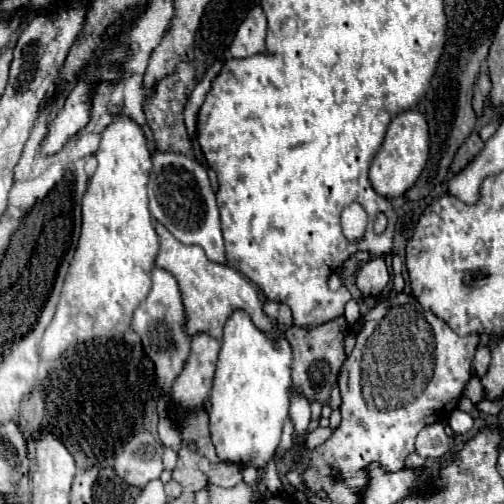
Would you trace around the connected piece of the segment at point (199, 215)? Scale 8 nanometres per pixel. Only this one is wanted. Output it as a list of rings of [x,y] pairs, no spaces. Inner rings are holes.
[[[155,152],[149,178],[149,208],[155,220],[159,220],[177,240],[183,244],[197,244],[205,250],[209,260],[227,264],[215,194],[207,170],[197,160],[175,152]]]

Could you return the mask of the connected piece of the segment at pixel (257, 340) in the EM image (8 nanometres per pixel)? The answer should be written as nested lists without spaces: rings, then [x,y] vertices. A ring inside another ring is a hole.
[[[235,310],[227,324],[225,334],[221,340],[221,352],[215,366],[213,376],[213,390],[211,390],[211,406],[209,406],[209,418],[211,418],[211,440],[217,450],[217,456],[223,462],[233,462],[239,466],[265,466],[271,458],[275,448],[281,440],[281,428],[289,414],[289,398],[291,398],[291,346],[285,338],[285,330],[277,324],[275,326],[275,338],[259,330],[251,316],[247,312]]]

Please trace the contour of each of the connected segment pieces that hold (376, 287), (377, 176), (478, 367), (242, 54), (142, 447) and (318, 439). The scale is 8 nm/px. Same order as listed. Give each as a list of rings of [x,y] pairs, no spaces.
[[[371,258],[357,272],[357,288],[363,294],[377,296],[387,286],[387,282],[389,282],[389,270],[383,258]]]
[[[415,110],[397,114],[389,124],[383,146],[377,152],[369,170],[373,190],[385,198],[401,196],[415,184],[415,180],[419,178],[419,174],[427,164],[427,158],[429,158],[429,128],[425,124],[425,118]]]
[[[479,348],[477,352],[475,352],[475,358],[473,358],[473,372],[475,372],[475,376],[483,376],[485,372],[487,372],[487,368],[489,368],[489,362],[491,362],[491,354],[489,354],[489,348]]]
[[[255,6],[243,24],[239,26],[229,52],[233,58],[247,58],[257,52],[265,52],[265,34],[267,34],[267,20],[261,6]]]
[[[143,430],[135,434],[125,446],[123,452],[115,456],[115,472],[127,484],[145,488],[147,482],[159,478],[163,464],[163,444],[151,432]]]
[[[315,428],[309,436],[307,436],[307,440],[305,440],[305,450],[313,450],[313,448],[317,448],[319,444],[323,444],[329,436],[333,434],[333,430],[331,428]]]

